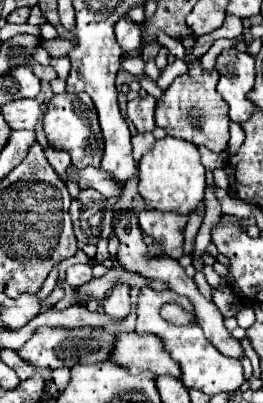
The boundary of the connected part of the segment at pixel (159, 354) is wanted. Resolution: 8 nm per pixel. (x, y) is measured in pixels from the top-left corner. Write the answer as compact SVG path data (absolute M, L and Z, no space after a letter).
M149 333L117 335L111 361L123 365L131 373L151 371L155 375L173 375L181 379L179 363L171 359L159 337Z

